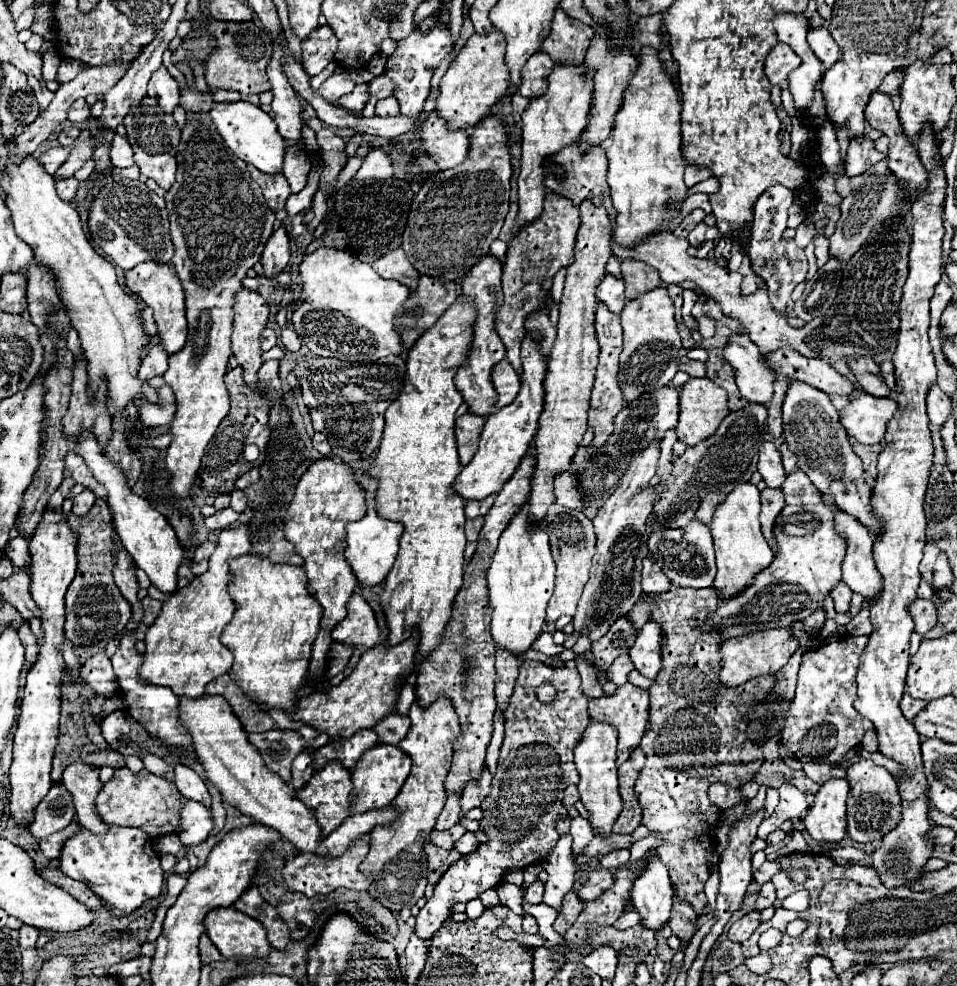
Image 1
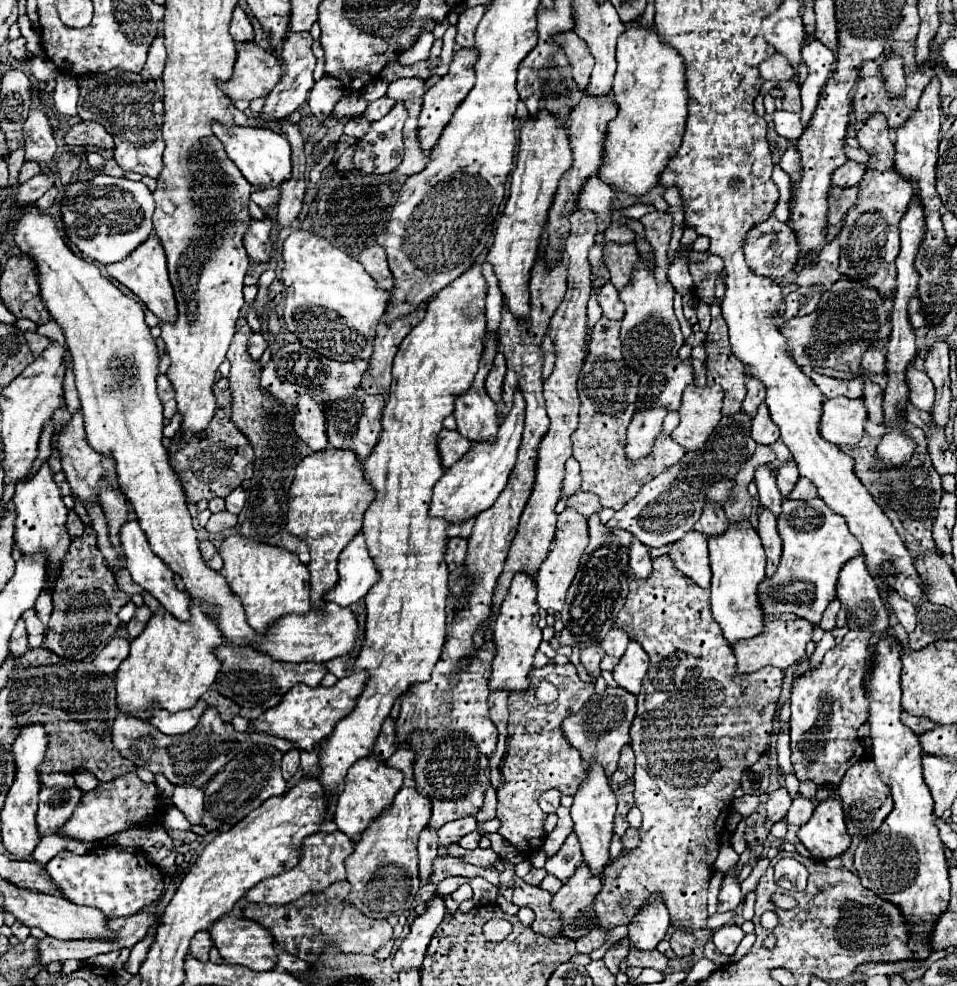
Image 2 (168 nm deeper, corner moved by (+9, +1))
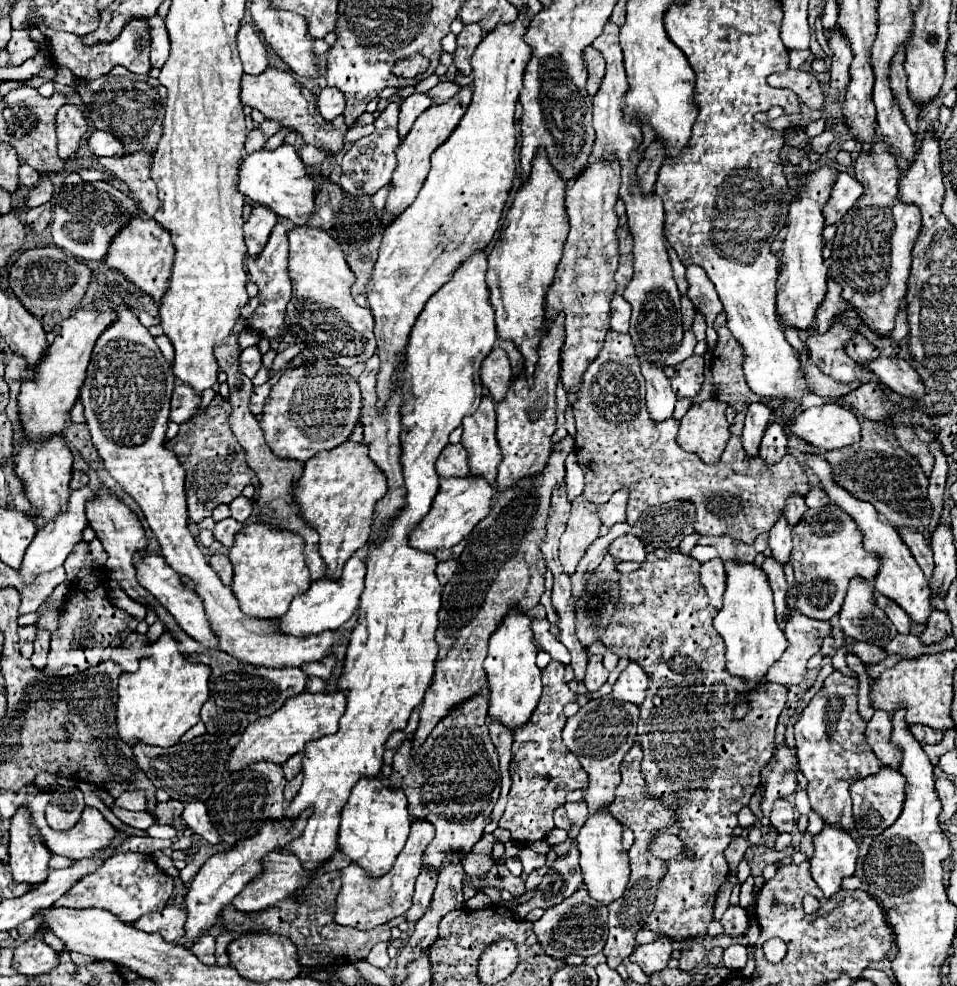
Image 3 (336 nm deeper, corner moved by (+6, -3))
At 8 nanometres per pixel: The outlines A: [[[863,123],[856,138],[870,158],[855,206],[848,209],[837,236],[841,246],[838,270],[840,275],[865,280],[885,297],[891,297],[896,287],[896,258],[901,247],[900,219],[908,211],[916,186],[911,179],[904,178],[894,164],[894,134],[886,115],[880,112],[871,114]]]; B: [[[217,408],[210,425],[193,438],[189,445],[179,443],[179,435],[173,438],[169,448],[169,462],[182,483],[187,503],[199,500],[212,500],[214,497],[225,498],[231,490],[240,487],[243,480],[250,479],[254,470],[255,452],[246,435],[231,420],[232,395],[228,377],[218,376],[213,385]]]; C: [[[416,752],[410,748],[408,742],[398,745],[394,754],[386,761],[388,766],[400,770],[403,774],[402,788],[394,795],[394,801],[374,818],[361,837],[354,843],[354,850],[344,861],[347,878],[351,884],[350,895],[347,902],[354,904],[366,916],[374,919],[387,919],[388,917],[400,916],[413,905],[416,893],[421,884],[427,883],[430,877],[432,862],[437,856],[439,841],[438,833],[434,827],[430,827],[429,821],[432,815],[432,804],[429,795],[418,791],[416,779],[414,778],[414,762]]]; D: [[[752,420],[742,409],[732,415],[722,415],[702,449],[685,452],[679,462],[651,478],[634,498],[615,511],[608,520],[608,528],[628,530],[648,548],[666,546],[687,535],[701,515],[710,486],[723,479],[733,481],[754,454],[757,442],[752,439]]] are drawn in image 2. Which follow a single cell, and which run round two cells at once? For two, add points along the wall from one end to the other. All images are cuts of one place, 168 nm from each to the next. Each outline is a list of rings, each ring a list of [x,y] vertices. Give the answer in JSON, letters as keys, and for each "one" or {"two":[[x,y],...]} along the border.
{"A":"one","B":"one","C":{"two":[[428,825],[419,832],[416,842],[418,875],[422,883]]},"D":"one"}

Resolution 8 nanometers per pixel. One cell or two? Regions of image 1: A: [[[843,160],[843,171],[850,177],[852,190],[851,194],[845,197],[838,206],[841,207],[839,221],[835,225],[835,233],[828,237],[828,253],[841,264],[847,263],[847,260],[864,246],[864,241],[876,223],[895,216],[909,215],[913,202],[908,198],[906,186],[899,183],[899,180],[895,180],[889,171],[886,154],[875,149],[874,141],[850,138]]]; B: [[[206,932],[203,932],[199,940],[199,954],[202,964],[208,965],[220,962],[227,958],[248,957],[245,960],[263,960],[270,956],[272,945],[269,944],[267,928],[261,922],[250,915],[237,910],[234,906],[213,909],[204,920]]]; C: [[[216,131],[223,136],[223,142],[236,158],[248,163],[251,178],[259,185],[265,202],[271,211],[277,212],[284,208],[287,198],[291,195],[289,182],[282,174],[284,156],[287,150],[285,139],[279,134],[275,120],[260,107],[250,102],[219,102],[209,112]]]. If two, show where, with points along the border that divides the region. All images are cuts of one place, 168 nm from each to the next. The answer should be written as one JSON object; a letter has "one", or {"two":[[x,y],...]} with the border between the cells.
{"A":{"two":[[886,158],[882,158],[860,174],[850,178]]},"B":{"two":[[206,932],[208,938],[220,952],[223,959]]},"C":{"two":[[248,164],[255,166],[265,173],[281,173]]}}

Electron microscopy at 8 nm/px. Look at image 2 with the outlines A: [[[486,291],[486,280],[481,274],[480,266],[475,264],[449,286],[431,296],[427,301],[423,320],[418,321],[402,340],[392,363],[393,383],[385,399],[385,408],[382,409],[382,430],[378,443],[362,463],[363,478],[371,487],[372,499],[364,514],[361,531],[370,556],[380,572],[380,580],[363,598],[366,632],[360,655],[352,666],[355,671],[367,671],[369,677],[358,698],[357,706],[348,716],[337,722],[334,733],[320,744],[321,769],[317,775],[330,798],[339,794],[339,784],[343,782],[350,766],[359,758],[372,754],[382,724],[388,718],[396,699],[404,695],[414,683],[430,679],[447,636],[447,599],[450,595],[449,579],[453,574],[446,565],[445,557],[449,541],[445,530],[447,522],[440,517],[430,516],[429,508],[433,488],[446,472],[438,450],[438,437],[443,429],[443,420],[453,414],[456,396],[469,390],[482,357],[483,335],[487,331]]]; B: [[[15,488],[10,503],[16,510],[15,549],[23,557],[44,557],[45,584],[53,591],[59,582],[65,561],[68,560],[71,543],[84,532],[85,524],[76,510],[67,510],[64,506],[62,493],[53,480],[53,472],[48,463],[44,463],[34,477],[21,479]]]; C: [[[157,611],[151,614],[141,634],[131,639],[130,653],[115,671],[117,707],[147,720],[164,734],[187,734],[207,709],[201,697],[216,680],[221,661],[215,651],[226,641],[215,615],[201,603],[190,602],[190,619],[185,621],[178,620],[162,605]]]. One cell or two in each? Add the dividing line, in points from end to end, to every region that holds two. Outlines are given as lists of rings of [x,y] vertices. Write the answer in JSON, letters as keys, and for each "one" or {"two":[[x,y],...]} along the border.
{"A":"one","B":{"two":[[69,510],[66,514],[66,528],[73,538]]},"C":{"two":[[200,699],[189,708],[173,712],[152,703],[147,708],[146,719]]}}

